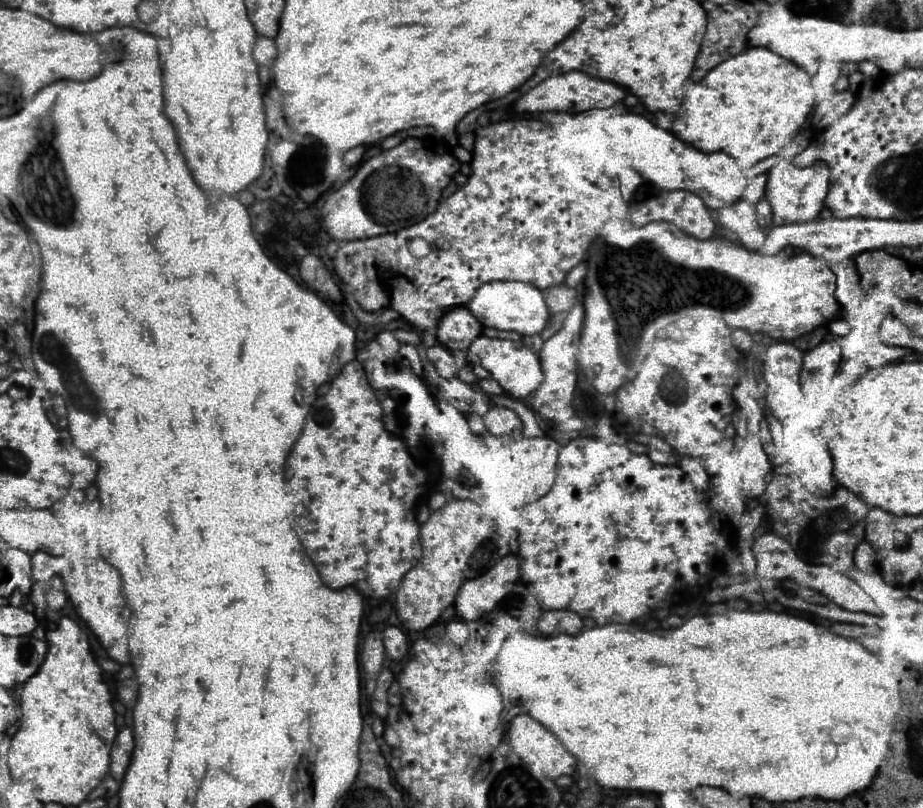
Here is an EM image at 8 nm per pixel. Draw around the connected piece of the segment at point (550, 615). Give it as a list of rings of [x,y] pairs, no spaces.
[[[547,611],[539,619],[539,635],[555,637],[557,633],[579,633],[583,629],[583,619],[573,611]]]

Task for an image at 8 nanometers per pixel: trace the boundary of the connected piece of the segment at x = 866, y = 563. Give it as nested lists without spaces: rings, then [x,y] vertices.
[[[861,541],[853,553],[853,565],[861,571],[873,571],[873,549],[867,541]]]

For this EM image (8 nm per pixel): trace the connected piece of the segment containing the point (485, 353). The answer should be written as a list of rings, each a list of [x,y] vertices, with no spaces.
[[[481,335],[477,337],[477,341],[473,341],[469,349],[469,359],[473,363],[479,363],[489,373],[489,377],[495,379],[503,387],[503,391],[515,399],[523,399],[531,395],[533,391],[537,391],[537,385],[541,385],[543,381],[543,369],[541,369],[539,355],[519,341],[491,339],[491,337]]]

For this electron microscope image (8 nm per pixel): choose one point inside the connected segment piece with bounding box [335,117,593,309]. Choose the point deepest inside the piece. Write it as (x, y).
(510, 220)

